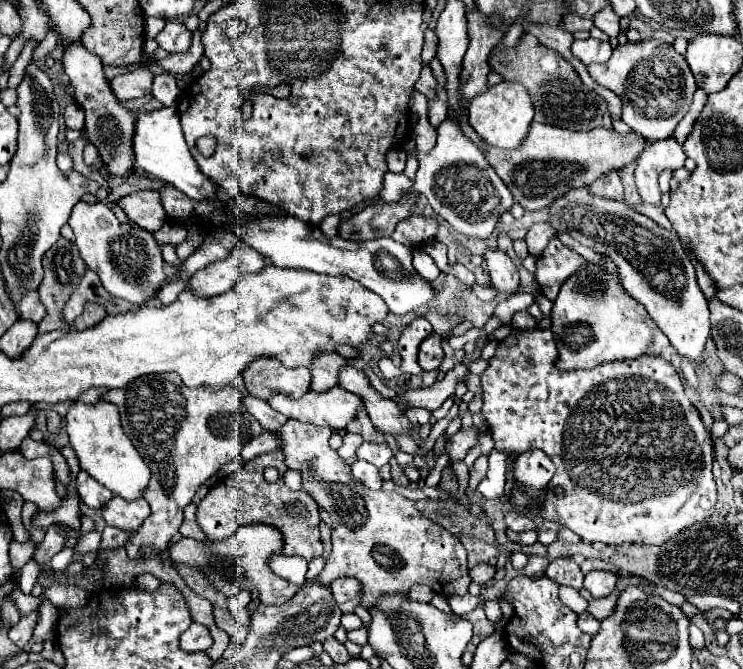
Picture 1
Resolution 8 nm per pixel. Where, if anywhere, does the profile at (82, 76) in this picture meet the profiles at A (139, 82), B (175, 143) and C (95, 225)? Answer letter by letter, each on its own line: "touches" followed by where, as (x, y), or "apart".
A: touches (113, 92)
B: touches (133, 139)
C: apart

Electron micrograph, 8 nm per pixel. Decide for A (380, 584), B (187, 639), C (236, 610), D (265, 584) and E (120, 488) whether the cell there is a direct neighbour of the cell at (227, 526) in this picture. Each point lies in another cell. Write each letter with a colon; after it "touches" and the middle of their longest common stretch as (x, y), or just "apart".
A: touches (311, 497)
B: apart
C: apart
D: touches (250, 523)
E: apart

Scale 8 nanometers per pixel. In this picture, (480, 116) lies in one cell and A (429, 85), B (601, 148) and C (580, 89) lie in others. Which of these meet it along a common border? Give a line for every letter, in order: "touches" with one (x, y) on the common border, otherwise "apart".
A: apart
B: touches (512, 149)
C: touches (527, 92)

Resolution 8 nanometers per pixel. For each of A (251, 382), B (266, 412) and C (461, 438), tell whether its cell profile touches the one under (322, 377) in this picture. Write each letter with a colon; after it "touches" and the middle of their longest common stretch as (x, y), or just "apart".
A: touches (310, 380)
B: apart
C: apart

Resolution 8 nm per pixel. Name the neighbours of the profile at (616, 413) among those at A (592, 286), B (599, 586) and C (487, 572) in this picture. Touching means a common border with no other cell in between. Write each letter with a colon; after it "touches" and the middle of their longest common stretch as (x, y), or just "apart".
A: touches (594, 366)
B: apart
C: apart

